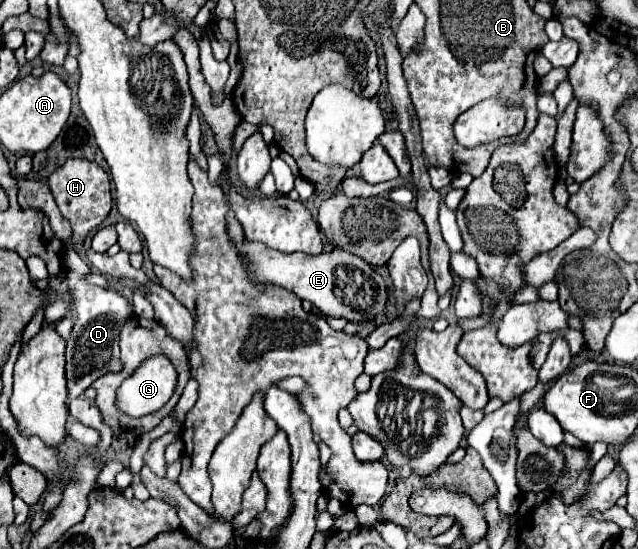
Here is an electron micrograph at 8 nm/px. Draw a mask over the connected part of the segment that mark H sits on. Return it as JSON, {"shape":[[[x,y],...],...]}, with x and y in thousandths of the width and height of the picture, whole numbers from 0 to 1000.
{"shape":[[[105,290],[99,304],[92,304],[80,322],[77,322],[77,341],[83,348],[83,359],[89,366],[89,377],[100,395],[111,403],[114,413],[114,446],[124,450],[124,439],[136,432],[143,417],[158,410],[158,403],[171,392],[174,384],[174,341],[171,341],[171,322],[168,315],[130,290]]]}

